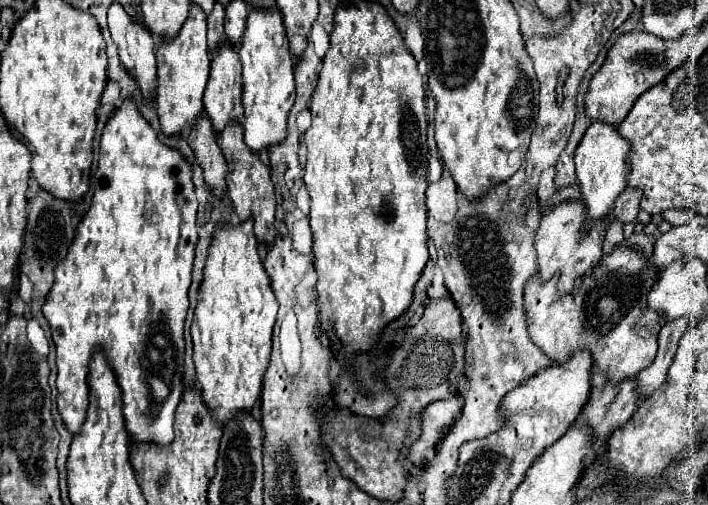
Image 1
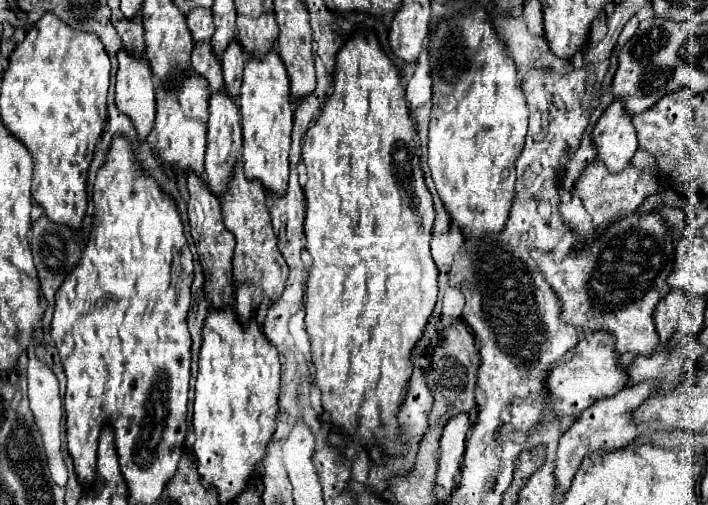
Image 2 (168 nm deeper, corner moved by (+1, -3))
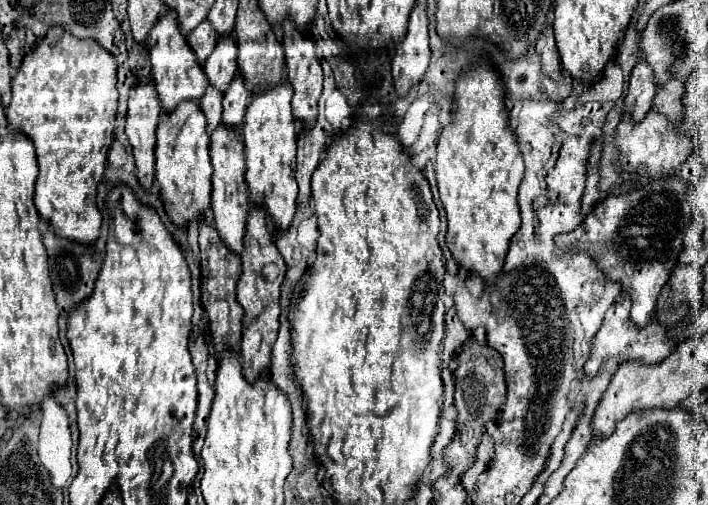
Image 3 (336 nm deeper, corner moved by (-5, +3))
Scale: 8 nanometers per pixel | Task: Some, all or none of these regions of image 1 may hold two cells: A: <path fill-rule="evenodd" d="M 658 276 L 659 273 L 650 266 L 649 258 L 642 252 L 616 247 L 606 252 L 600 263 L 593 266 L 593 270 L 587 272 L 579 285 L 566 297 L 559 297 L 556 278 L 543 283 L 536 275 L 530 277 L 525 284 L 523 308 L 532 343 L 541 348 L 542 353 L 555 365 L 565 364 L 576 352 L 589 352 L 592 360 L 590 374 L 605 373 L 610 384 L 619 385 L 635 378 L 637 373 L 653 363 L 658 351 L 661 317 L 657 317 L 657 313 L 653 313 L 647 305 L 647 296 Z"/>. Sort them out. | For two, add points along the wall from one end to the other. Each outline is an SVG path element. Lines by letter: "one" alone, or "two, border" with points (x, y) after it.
A: one

